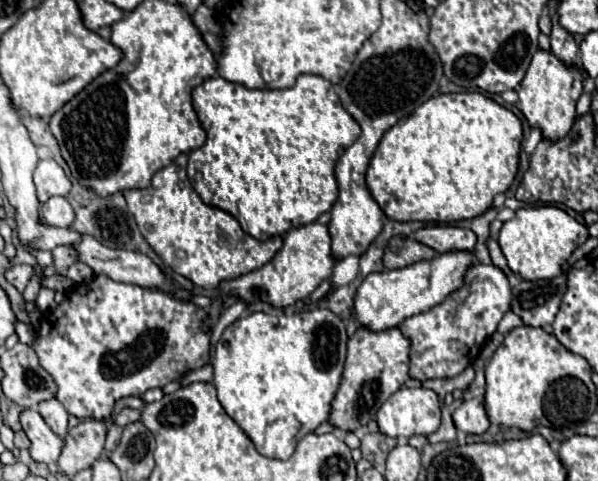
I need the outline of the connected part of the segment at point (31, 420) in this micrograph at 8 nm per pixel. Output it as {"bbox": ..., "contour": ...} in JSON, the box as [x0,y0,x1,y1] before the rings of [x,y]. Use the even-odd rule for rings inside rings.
{"bbox":[21,410,65,464],"contour":[[[23,410],[21,412],[21,424],[23,424],[27,438],[31,440],[31,448],[29,448],[31,458],[37,462],[55,464],[55,458],[63,452],[65,440],[61,436],[57,436],[45,424],[41,414],[35,410]]]}

